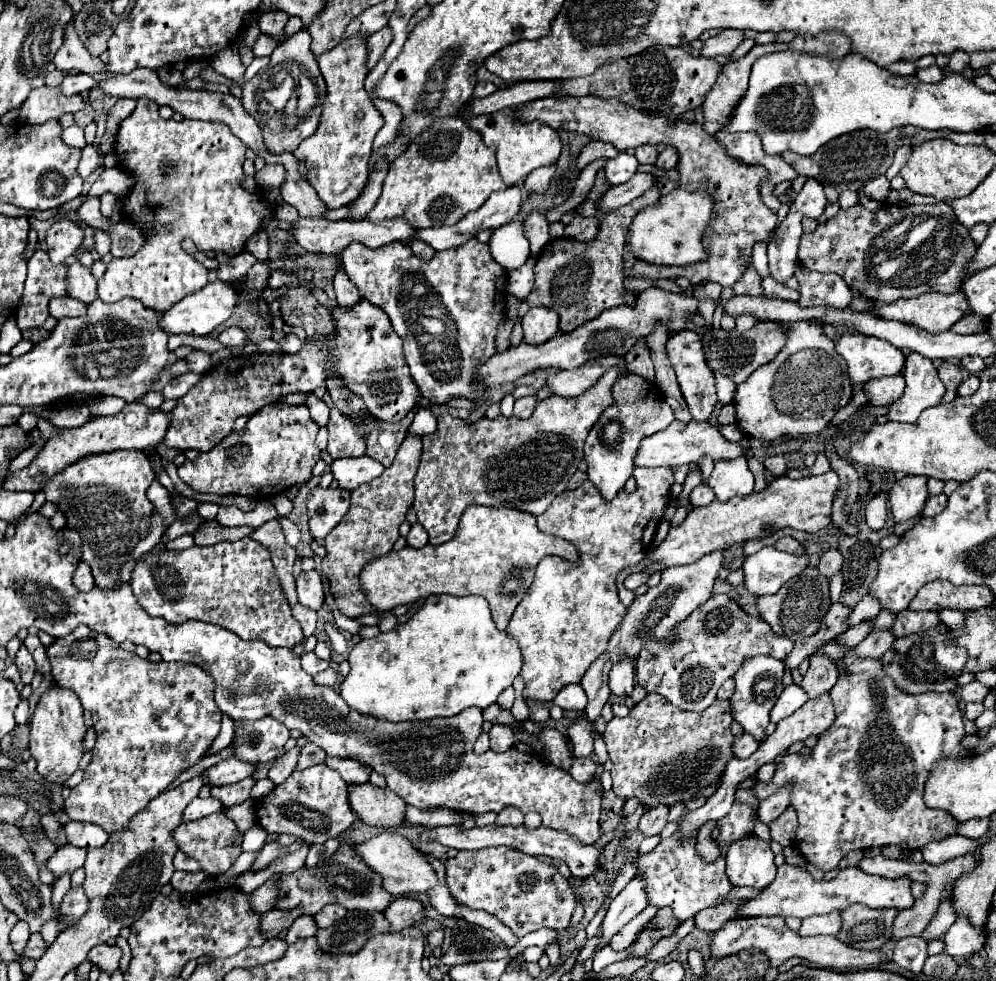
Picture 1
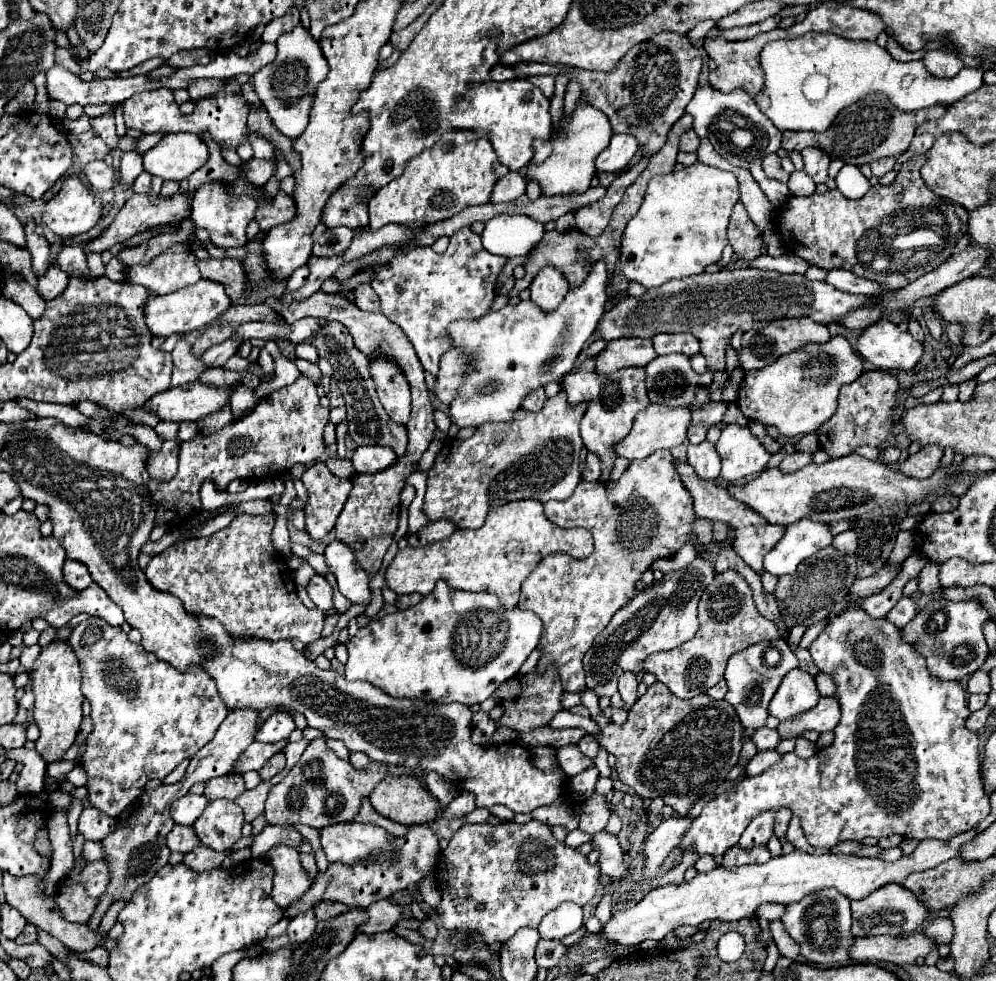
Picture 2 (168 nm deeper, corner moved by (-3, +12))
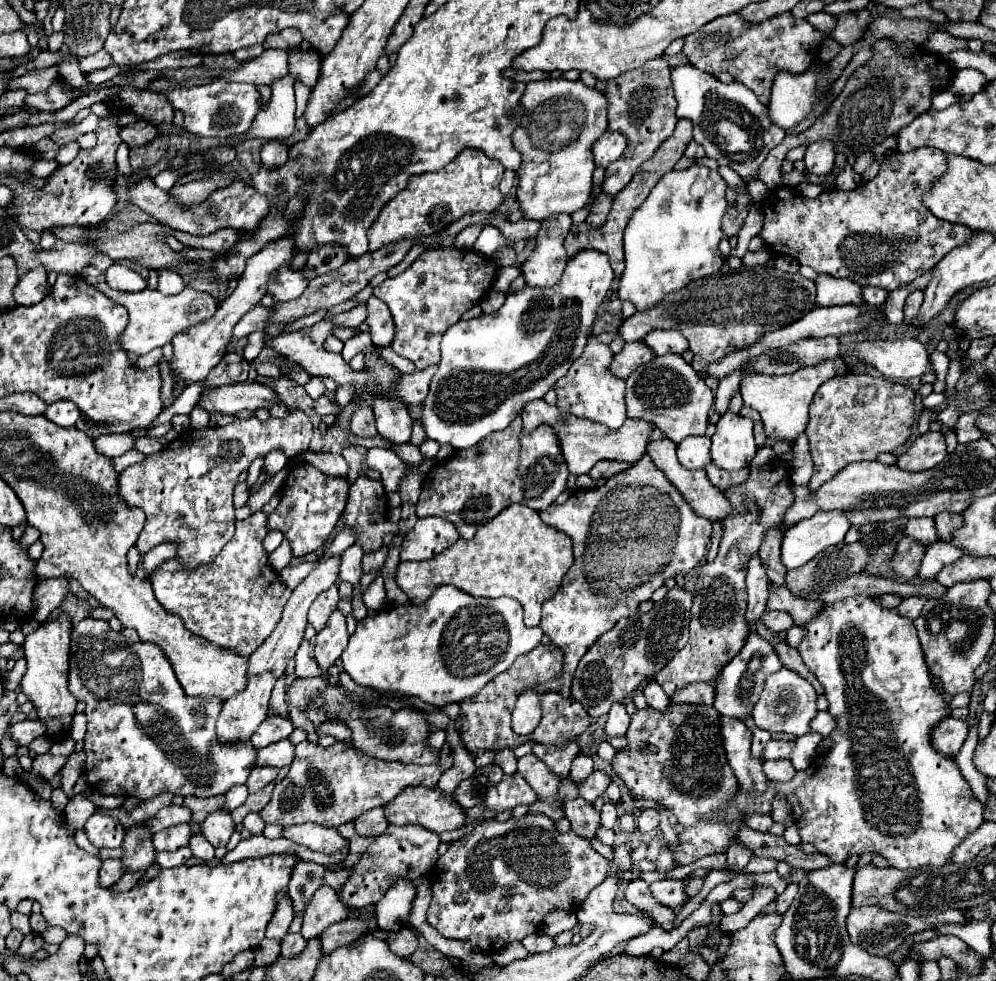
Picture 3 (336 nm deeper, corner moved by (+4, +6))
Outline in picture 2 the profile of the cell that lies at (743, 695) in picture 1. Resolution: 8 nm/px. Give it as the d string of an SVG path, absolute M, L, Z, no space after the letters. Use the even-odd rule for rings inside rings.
M774 640L774 642L760 642L760 644L752 644L742 652L736 652L730 660L728 660L728 668L726 668L726 682L728 682L728 692L724 696L724 700L728 704L732 704L736 708L736 714L742 722L742 726L746 728L761 728L764 727L764 722L768 718L768 704L772 700L772 696L776 694L784 674L792 668L798 666L796 654L788 648L788 644L784 640ZM768 648L776 648L782 654L782 660L778 666L770 668L764 664L764 654Z

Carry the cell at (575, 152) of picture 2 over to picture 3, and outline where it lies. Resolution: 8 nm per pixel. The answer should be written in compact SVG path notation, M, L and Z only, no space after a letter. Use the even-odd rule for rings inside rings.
M565 78L559 80L541 80L529 82L525 94L519 100L523 108L521 122L511 134L513 146L521 152L523 162L517 170L519 186L517 186L517 202L523 210L523 218L543 220L553 212L573 214L575 210L585 208L591 188L593 188L593 170L595 160L591 154L593 142L607 130L607 98L601 90L585 86L581 80L569 82ZM569 110L583 112L583 128L577 142L561 148L559 152L543 152L543 140L551 138L551 134L565 134L565 124L569 122Z

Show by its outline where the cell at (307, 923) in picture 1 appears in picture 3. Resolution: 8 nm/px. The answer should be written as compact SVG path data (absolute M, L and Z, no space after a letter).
M285 934L281 942L281 956L295 958L305 950L305 946L307 946L307 940L301 938L301 934Z

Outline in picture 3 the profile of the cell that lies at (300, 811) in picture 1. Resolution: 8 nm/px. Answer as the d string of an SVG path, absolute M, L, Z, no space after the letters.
M311 742L297 744L297 756L289 774L275 786L271 802L261 810L267 824L291 826L315 822L321 826L337 828L349 820L359 818L363 812L391 802L407 786L435 788L441 778L437 764L417 766L403 762L387 762L363 754L351 742L335 742L327 748Z

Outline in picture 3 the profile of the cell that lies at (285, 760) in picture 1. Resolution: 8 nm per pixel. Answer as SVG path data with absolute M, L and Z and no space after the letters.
M255 766L249 780L247 780L247 788L251 794L263 790L269 782L273 782L277 778L277 768L261 768L261 766Z

